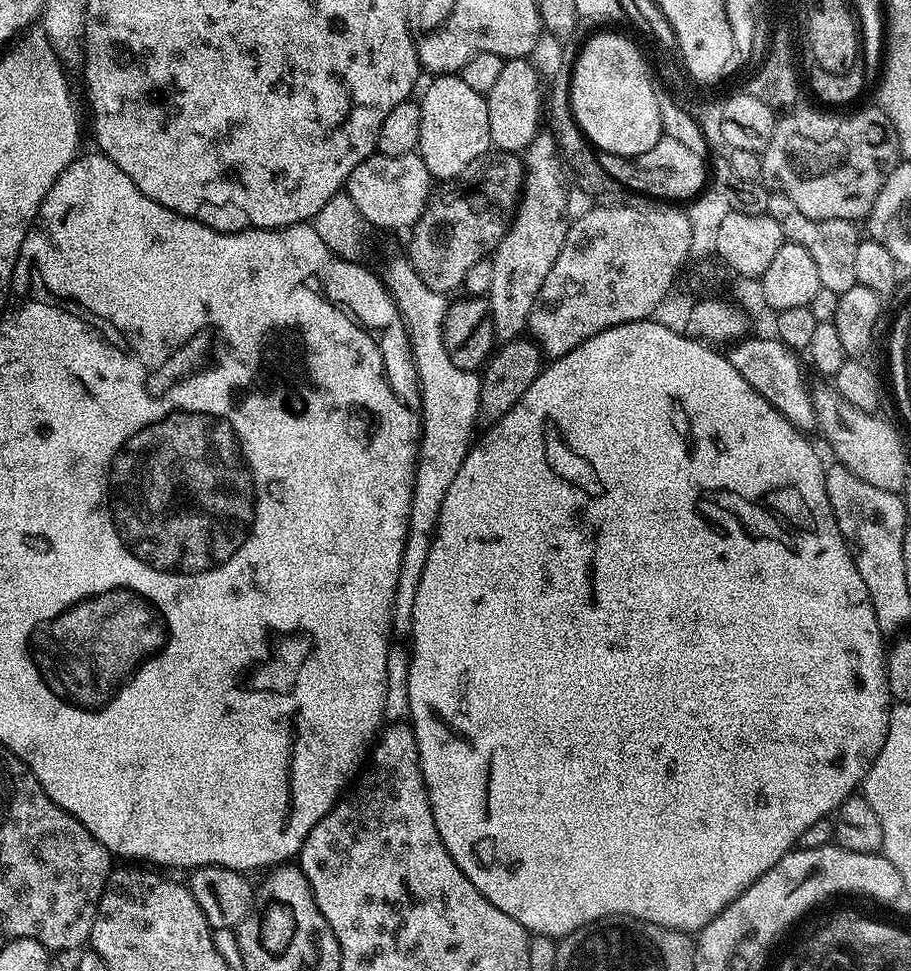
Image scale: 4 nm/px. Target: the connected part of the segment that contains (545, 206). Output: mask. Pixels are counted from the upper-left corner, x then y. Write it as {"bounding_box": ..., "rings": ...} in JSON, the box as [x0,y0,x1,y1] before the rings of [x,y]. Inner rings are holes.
{"bounding_box":[486,130,569,342],"rings":[[[544,130],[536,135],[530,146],[524,149],[522,159],[526,171],[520,207],[512,218],[504,241],[490,257],[494,282],[486,299],[492,311],[496,339],[500,342],[517,339],[527,329],[538,290],[542,290],[542,282],[546,282],[546,274],[550,274],[550,266],[554,266],[562,250],[569,225],[569,221],[564,220],[564,211],[568,208],[568,192],[564,189],[566,168],[556,151],[551,132]]]}

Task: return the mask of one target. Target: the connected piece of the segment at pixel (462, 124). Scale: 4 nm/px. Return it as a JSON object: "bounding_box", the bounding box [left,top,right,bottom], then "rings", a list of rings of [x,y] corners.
{"bounding_box":[418,74,492,182],"rings":[[[440,74],[424,92],[424,97],[419,97],[418,103],[422,110],[422,130],[420,131],[419,153],[422,162],[426,162],[426,170],[437,181],[452,182],[460,176],[479,156],[487,157],[492,148],[490,138],[490,118],[488,117],[488,101],[485,96],[478,94],[478,90],[470,90],[466,82],[458,74]]]}

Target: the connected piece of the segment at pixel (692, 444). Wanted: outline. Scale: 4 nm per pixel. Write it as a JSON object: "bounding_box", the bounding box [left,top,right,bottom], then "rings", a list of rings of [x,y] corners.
{"bounding_box":[408,318,894,938],"rings":[[[649,318],[649,319],[646,319],[646,320],[635,320],[635,321],[634,321],[634,322],[630,322],[630,323],[629,323],[629,324],[623,324],[623,325],[622,325],[622,326],[614,326],[614,327],[613,327],[613,328],[611,328],[611,329],[610,329],[610,330],[602,330],[602,331],[601,331],[601,332],[599,332],[599,333],[598,333],[598,334],[594,334],[594,338],[590,338],[590,339],[589,339],[589,340],[587,340],[587,341],[586,341],[586,342],[582,342],[582,343],[581,343],[581,344],[580,344],[580,345],[579,345],[579,346],[578,346],[578,347],[576,347],[576,348],[575,348],[575,349],[574,349],[574,350],[570,350],[570,351],[569,351],[569,352],[567,352],[567,354],[565,354],[565,356],[557,356],[557,357],[555,357],[555,359],[553,359],[553,360],[552,360],[552,361],[551,361],[551,363],[549,363],[549,364],[548,364],[548,365],[547,365],[547,366],[545,366],[545,367],[543,367],[543,368],[541,368],[541,370],[540,370],[540,373],[539,373],[539,374],[538,374],[538,378],[534,378],[534,382],[533,382],[533,383],[532,383],[532,385],[531,385],[531,386],[530,386],[530,390],[526,390],[526,394],[522,394],[522,398],[518,398],[518,402],[514,402],[514,406],[513,406],[513,407],[512,407],[512,409],[510,409],[510,410],[509,410],[509,411],[508,411],[508,412],[507,412],[507,414],[505,414],[505,415],[504,415],[504,417],[502,417],[502,418],[501,418],[501,420],[498,420],[498,421],[495,421],[495,423],[493,423],[493,424],[492,424],[492,425],[491,425],[491,427],[489,427],[489,428],[492,428],[492,429],[490,429],[490,430],[489,430],[489,432],[488,432],[488,433],[486,433],[486,434],[485,434],[485,436],[484,436],[484,437],[482,437],[482,438],[481,438],[481,440],[480,440],[480,437],[479,437],[479,439],[477,439],[477,440],[476,440],[476,441],[475,441],[475,443],[473,443],[473,445],[472,445],[472,447],[471,447],[471,448],[469,448],[469,450],[468,450],[468,453],[467,453],[467,454],[466,454],[466,458],[465,458],[465,459],[464,459],[464,461],[463,461],[463,462],[462,462],[462,466],[458,466],[458,474],[454,474],[454,482],[450,482],[450,490],[446,490],[446,498],[442,498],[442,510],[441,510],[441,511],[440,511],[440,513],[439,513],[439,514],[438,514],[438,522],[437,522],[437,523],[436,523],[436,531],[435,531],[435,532],[433,532],[433,534],[432,534],[432,545],[431,545],[431,546],[430,546],[430,555],[428,555],[428,556],[427,556],[427,557],[426,557],[426,567],[424,567],[424,568],[423,568],[423,569],[422,569],[422,579],[421,579],[421,580],[420,580],[420,581],[418,581],[418,594],[414,594],[414,618],[413,618],[413,619],[412,619],[412,630],[411,630],[411,633],[410,633],[410,639],[412,639],[412,644],[411,644],[411,643],[410,643],[410,674],[409,674],[409,675],[408,675],[408,693],[409,693],[409,694],[410,694],[410,702],[409,702],[409,703],[408,703],[408,716],[409,716],[409,717],[410,717],[410,723],[411,723],[411,725],[412,725],[412,729],[413,729],[413,730],[414,730],[414,734],[415,734],[415,735],[416,735],[416,745],[417,745],[417,746],[418,746],[418,754],[419,754],[419,755],[420,755],[420,769],[421,769],[421,770],[422,770],[422,774],[423,774],[423,775],[424,775],[424,785],[425,785],[425,786],[426,786],[426,790],[427,790],[427,791],[428,791],[428,797],[429,797],[429,798],[430,798],[430,806],[431,806],[431,807],[432,807],[432,813],[433,813],[433,814],[434,814],[434,826],[438,826],[438,834],[439,834],[439,835],[440,835],[440,837],[441,837],[441,838],[442,838],[442,842],[443,842],[443,843],[444,843],[444,845],[445,845],[445,846],[446,846],[446,850],[447,850],[447,851],[448,851],[448,853],[449,853],[449,854],[450,854],[450,858],[454,858],[454,862],[455,862],[455,863],[456,863],[456,865],[457,865],[457,866],[458,866],[458,870],[462,870],[462,874],[466,874],[466,878],[470,878],[470,882],[474,882],[474,886],[475,886],[475,887],[476,887],[476,888],[477,888],[477,890],[479,890],[479,892],[480,892],[480,893],[481,893],[481,894],[482,894],[482,895],[483,895],[483,896],[484,896],[484,897],[485,897],[485,898],[486,898],[486,899],[488,899],[488,900],[489,900],[489,901],[490,901],[490,902],[491,902],[491,903],[492,903],[492,904],[493,904],[493,905],[494,905],[494,906],[498,906],[498,910],[502,910],[502,914],[510,914],[510,918],[514,918],[514,919],[515,919],[515,920],[517,920],[517,922],[519,922],[519,923],[520,923],[520,924],[521,924],[521,926],[523,926],[523,928],[525,928],[525,930],[526,930],[526,931],[527,931],[527,932],[528,932],[528,933],[529,933],[529,934],[531,934],[531,935],[532,935],[532,936],[550,936],[550,937],[553,937],[553,938],[563,938],[563,937],[565,937],[565,936],[568,936],[568,935],[569,935],[569,934],[570,934],[570,933],[571,933],[571,932],[573,932],[573,931],[574,931],[574,930],[578,930],[578,929],[579,929],[579,928],[581,928],[581,927],[582,927],[582,926],[586,926],[586,925],[587,925],[587,924],[589,924],[589,923],[590,923],[590,922],[594,922],[594,921],[595,921],[595,920],[602,920],[602,919],[605,919],[605,918],[607,918],[607,917],[610,917],[610,916],[630,916],[630,917],[632,917],[632,919],[634,919],[634,920],[645,920],[645,921],[646,921],[646,922],[650,922],[650,923],[651,923],[651,924],[657,924],[657,925],[658,925],[658,926],[662,926],[662,927],[663,927],[663,928],[673,928],[673,929],[674,929],[674,930],[675,930],[675,932],[686,932],[686,933],[689,933],[689,934],[696,934],[696,933],[699,933],[699,931],[700,931],[700,929],[702,929],[702,928],[705,928],[705,927],[706,927],[706,925],[707,925],[707,924],[708,924],[708,923],[709,923],[709,922],[710,922],[710,921],[712,921],[712,919],[713,919],[713,918],[714,918],[714,917],[715,917],[715,916],[717,916],[717,915],[718,915],[718,914],[722,914],[722,910],[726,910],[726,906],[727,906],[727,905],[728,905],[728,904],[729,904],[729,903],[730,903],[730,902],[734,902],[734,901],[735,901],[735,900],[737,900],[737,899],[738,899],[738,897],[740,897],[740,895],[742,895],[742,893],[743,893],[743,892],[744,892],[744,891],[746,891],[746,890],[747,890],[747,889],[748,889],[748,888],[749,888],[749,887],[750,887],[750,886],[754,886],[754,882],[758,882],[758,878],[762,878],[762,874],[766,874],[766,870],[770,870],[770,869],[771,869],[771,868],[772,868],[772,867],[774,867],[774,865],[776,865],[776,864],[777,864],[777,863],[778,863],[778,861],[780,861],[780,859],[781,859],[781,858],[782,858],[782,857],[783,857],[783,856],[785,856],[785,854],[787,854],[787,853],[788,853],[788,852],[791,852],[791,851],[793,851],[793,849],[795,849],[795,848],[796,848],[796,843],[797,843],[797,842],[798,842],[798,837],[799,837],[799,836],[801,836],[801,834],[802,834],[802,833],[804,833],[804,831],[805,831],[805,830],[806,830],[806,829],[808,829],[808,827],[809,827],[809,826],[811,826],[811,824],[813,824],[813,823],[814,823],[814,822],[818,822],[818,818],[829,818],[829,817],[831,817],[831,816],[832,816],[832,815],[833,815],[833,813],[835,813],[835,811],[836,811],[836,809],[837,809],[837,808],[839,808],[839,807],[840,807],[840,803],[842,803],[842,801],[843,801],[843,800],[845,800],[845,799],[846,799],[846,797],[848,797],[848,796],[851,796],[851,795],[853,795],[853,793],[855,793],[855,792],[856,792],[856,791],[857,791],[857,789],[859,789],[859,788],[860,788],[860,787],[861,787],[861,785],[863,785],[863,783],[864,783],[864,779],[865,779],[865,778],[866,778],[866,774],[867,774],[867,773],[868,773],[868,772],[869,772],[869,770],[870,770],[870,766],[871,766],[871,765],[872,765],[872,764],[873,764],[873,762],[874,762],[874,758],[878,758],[878,757],[879,757],[879,756],[878,756],[878,750],[882,750],[882,742],[886,742],[886,734],[887,734],[887,733],[888,733],[888,723],[889,723],[889,722],[890,722],[890,714],[891,714],[891,713],[892,713],[892,709],[893,709],[893,707],[894,707],[894,701],[893,701],[893,698],[892,698],[892,695],[891,695],[891,694],[889,694],[889,692],[888,692],[888,679],[887,679],[887,678],[886,678],[886,670],[885,670],[885,669],[884,669],[884,657],[885,657],[885,655],[886,655],[886,640],[883,640],[883,638],[885,638],[885,637],[884,637],[884,636],[883,636],[883,635],[882,635],[882,631],[881,631],[881,630],[880,630],[880,628],[879,628],[879,626],[878,626],[878,619],[877,619],[877,618],[876,618],[876,617],[875,617],[875,614],[874,614],[874,607],[872,607],[872,606],[871,606],[871,600],[870,600],[870,594],[868,594],[868,593],[867,593],[867,590],[866,590],[866,585],[865,585],[865,583],[864,583],[864,582],[862,582],[862,577],[861,577],[861,575],[860,575],[860,574],[858,574],[858,567],[857,567],[857,566],[855,566],[855,562],[854,562],[854,558],[853,558],[853,557],[852,557],[852,556],[851,556],[851,550],[850,550],[850,549],[849,549],[849,548],[848,548],[848,546],[847,546],[847,543],[846,543],[846,541],[844,541],[844,540],[843,540],[843,536],[842,536],[842,534],[841,534],[841,533],[840,533],[840,532],[839,532],[839,528],[838,528],[838,522],[837,522],[837,521],[836,521],[836,520],[835,520],[835,518],[834,518],[834,510],[832,510],[832,509],[831,509],[831,506],[830,506],[830,500],[829,500],[829,498],[828,498],[828,497],[827,497],[827,494],[826,494],[826,482],[825,482],[825,481],[824,481],[824,474],[825,474],[825,469],[826,469],[826,464],[825,464],[825,461],[823,461],[823,462],[822,462],[822,461],[820,461],[820,456],[819,456],[819,454],[818,454],[818,453],[816,453],[816,448],[815,448],[815,446],[814,446],[814,445],[812,445],[812,444],[811,444],[811,442],[810,442],[810,441],[808,441],[808,439],[809,439],[809,437],[808,437],[808,436],[807,436],[807,435],[805,435],[805,433],[802,433],[802,432],[800,432],[800,431],[798,431],[798,430],[797,430],[797,428],[796,428],[796,427],[794,427],[794,426],[793,426],[793,424],[791,424],[791,423],[790,423],[790,422],[786,422],[786,418],[785,418],[785,417],[784,417],[784,416],[783,416],[783,415],[782,415],[782,414],[778,414],[778,410],[774,410],[774,406],[770,406],[770,402],[766,402],[766,398],[762,398],[762,394],[758,394],[758,390],[754,390],[754,386],[750,386],[750,382],[746,382],[746,378],[742,378],[742,374],[738,374],[738,370],[734,370],[734,366],[733,366],[733,365],[732,365],[732,363],[731,363],[731,362],[729,362],[729,361],[728,361],[728,357],[727,357],[727,355],[724,355],[724,354],[721,354],[721,353],[720,353],[720,356],[719,356],[719,354],[718,354],[718,353],[716,353],[716,352],[719,352],[719,351],[717,351],[717,349],[716,349],[716,348],[715,348],[715,347],[712,347],[712,346],[709,346],[709,345],[708,345],[708,344],[707,344],[707,343],[704,343],[704,342],[701,342],[701,341],[699,341],[699,340],[693,340],[693,339],[692,339],[692,338],[691,338],[691,337],[689,337],[689,336],[687,336],[687,335],[685,335],[685,333],[684,333],[684,332],[683,332],[683,331],[680,331],[680,330],[677,330],[677,332],[675,332],[675,330],[674,330],[674,329],[672,329],[672,328],[667,328],[667,326],[666,326],[666,325],[664,325],[664,324],[659,324],[659,322],[658,322],[658,321],[656,321],[656,318]]]}

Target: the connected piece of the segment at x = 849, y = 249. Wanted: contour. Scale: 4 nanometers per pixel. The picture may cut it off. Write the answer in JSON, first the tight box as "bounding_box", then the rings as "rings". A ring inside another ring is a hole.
{"bounding_box":[766,191,862,293],"rings":[[[777,191],[769,195],[766,215],[780,223],[787,243],[802,246],[802,250],[807,250],[810,258],[814,258],[814,266],[818,266],[821,288],[841,293],[857,284],[858,274],[855,270],[855,261],[862,232],[856,229],[859,227],[853,221],[842,218],[826,218],[825,220],[806,218],[806,214],[802,214],[802,210],[798,210],[798,206],[794,206],[794,202],[786,198],[786,194]]]}

